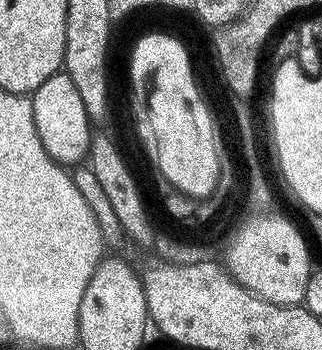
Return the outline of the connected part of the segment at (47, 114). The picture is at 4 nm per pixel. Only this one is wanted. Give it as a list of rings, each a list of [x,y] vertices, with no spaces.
[[[64,71],[53,74],[31,94],[34,107],[34,127],[38,127],[38,139],[42,139],[42,147],[56,160],[56,164],[65,167],[75,167],[89,156],[89,145],[94,134],[93,126],[89,124],[82,98],[74,87],[74,82]]]

